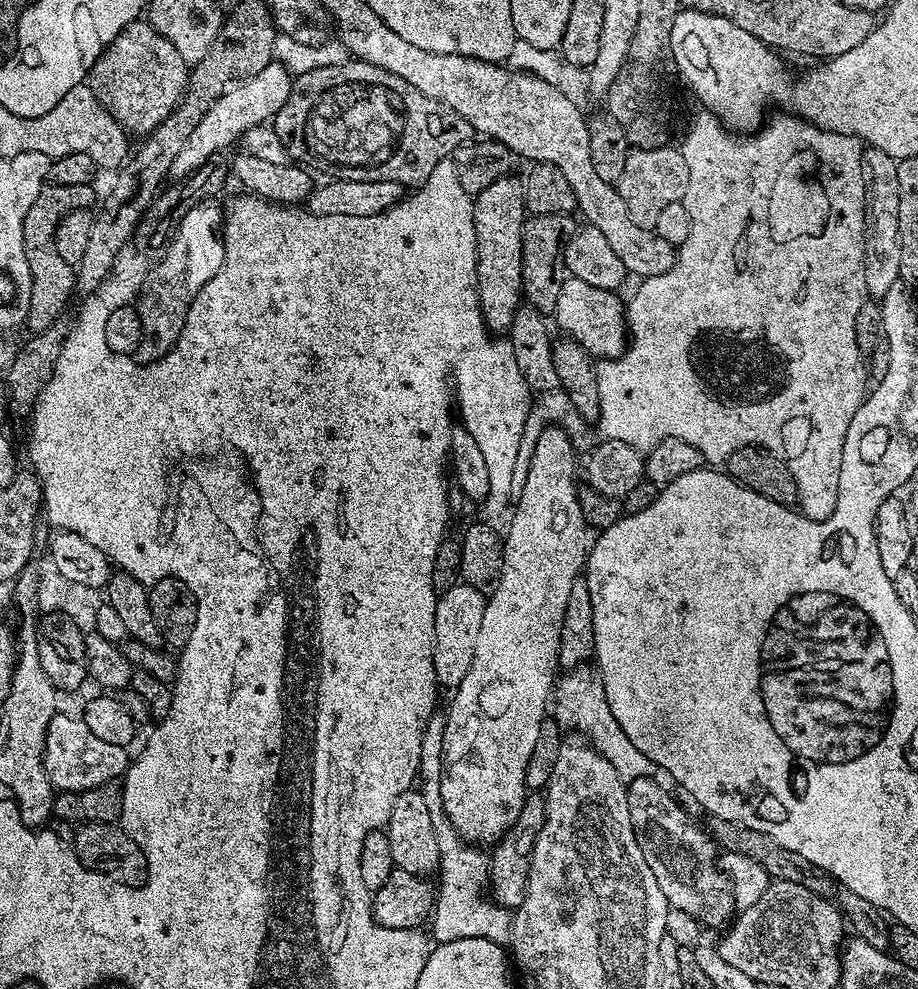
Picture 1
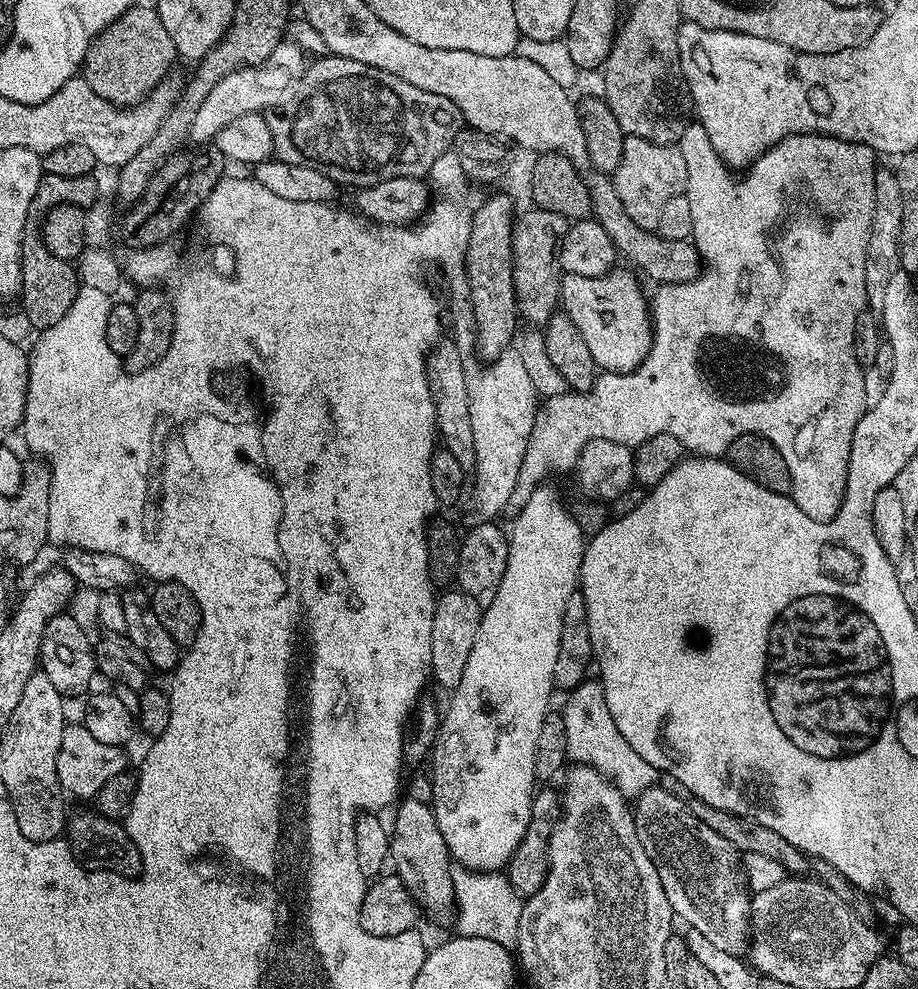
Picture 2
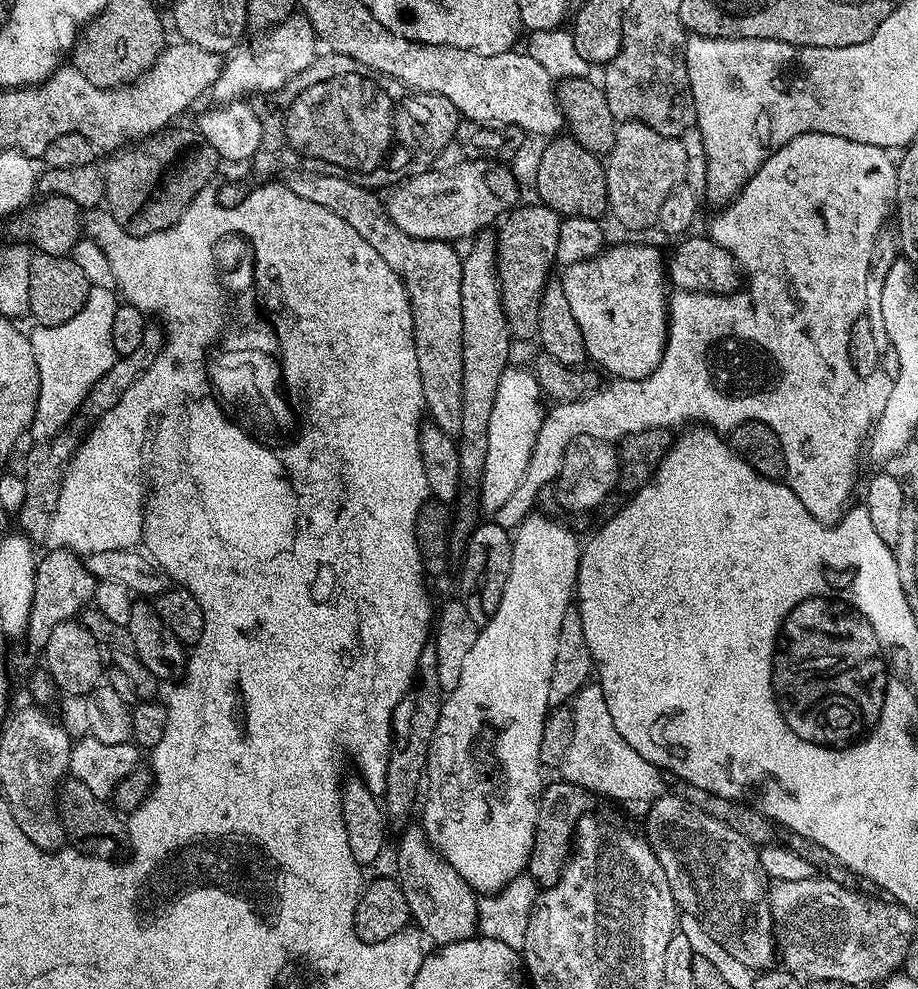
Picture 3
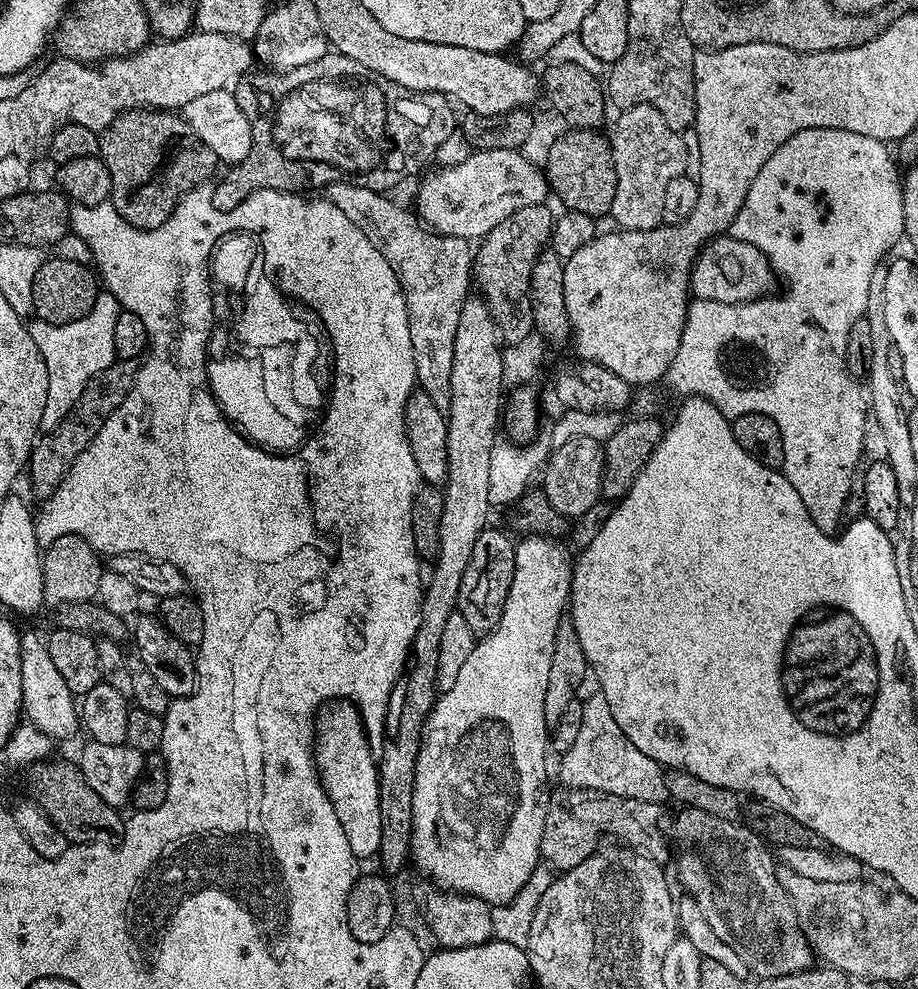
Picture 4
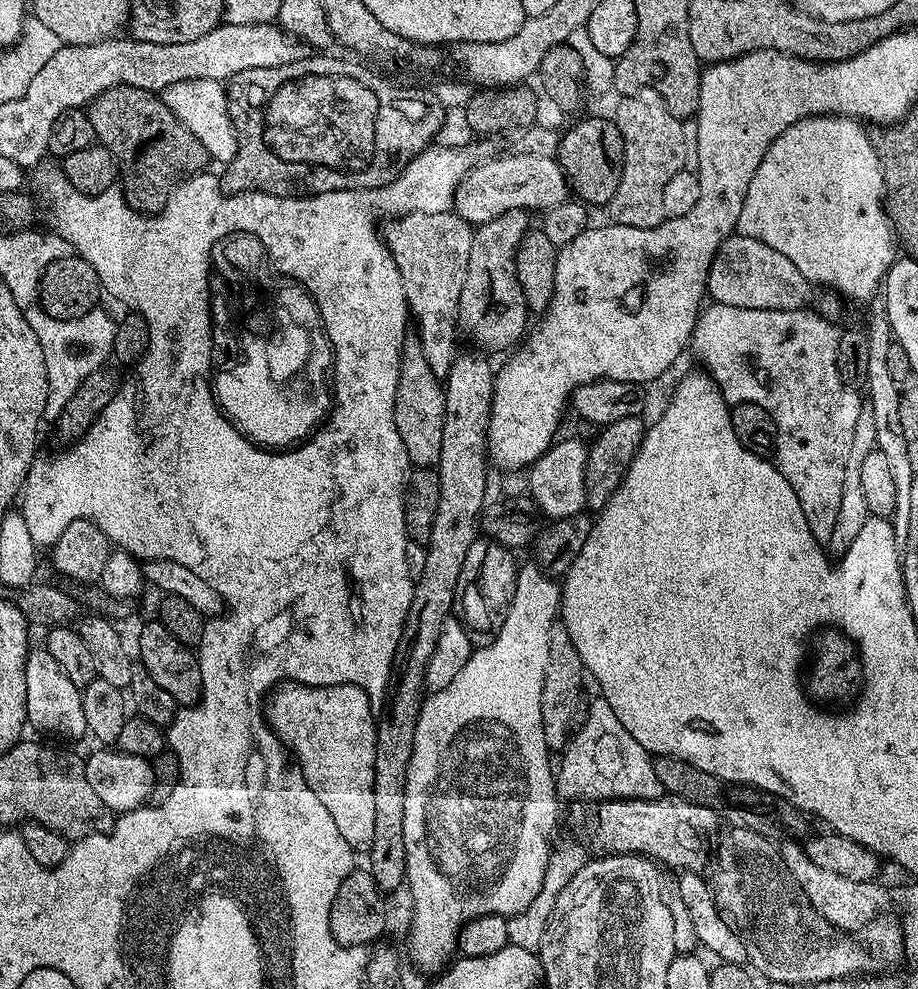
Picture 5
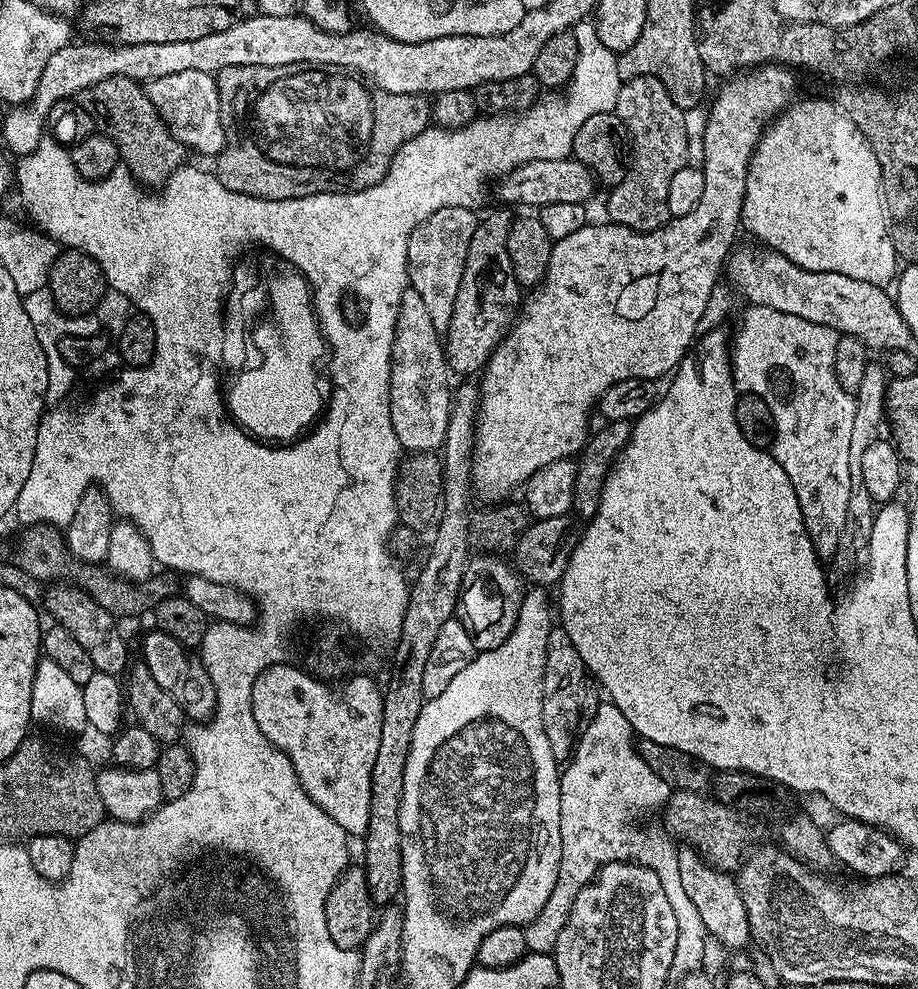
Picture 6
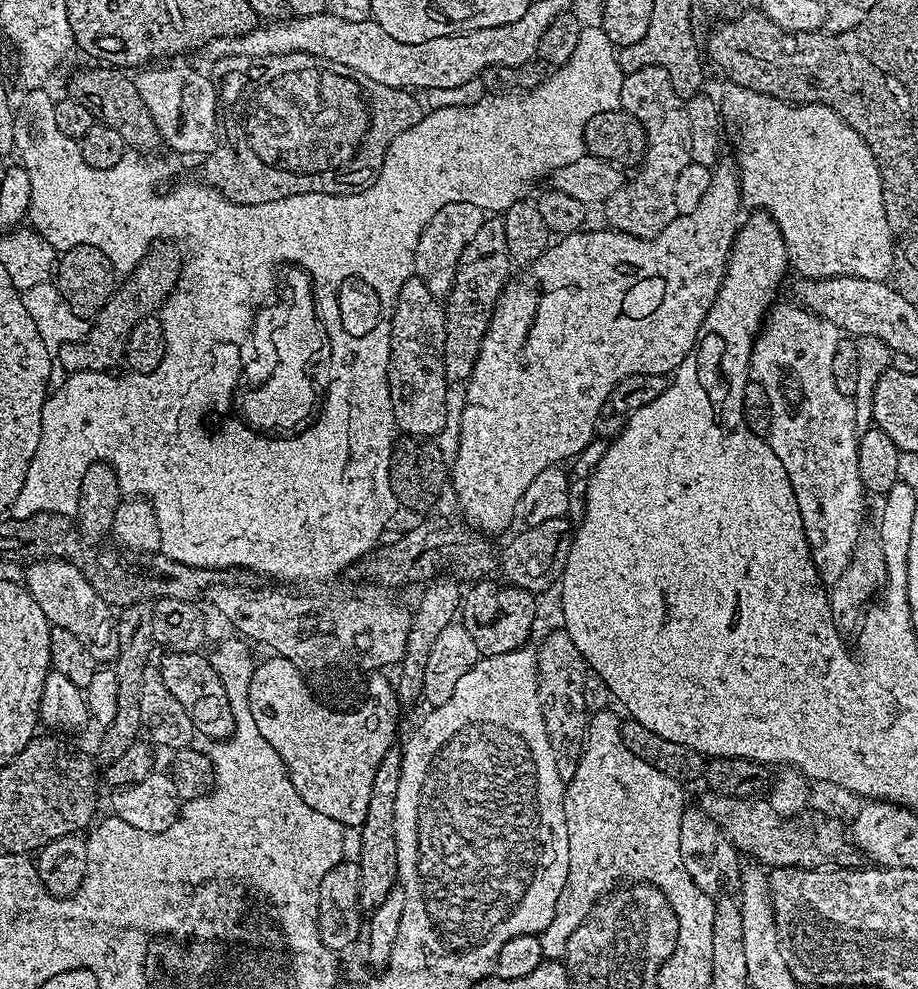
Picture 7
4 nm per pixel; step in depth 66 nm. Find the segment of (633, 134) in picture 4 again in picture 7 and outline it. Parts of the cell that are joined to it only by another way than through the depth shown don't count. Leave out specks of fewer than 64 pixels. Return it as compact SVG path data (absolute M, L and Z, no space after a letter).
M642 66L642 70L634 70L625 75L622 82L622 94L620 95L620 108L634 118L638 118L638 122L643 126L648 139L648 149L643 162L635 169L636 177L633 180L631 177L618 190L614 190L614 194L610 194L610 198L606 198L602 212L608 219L607 227L611 231L649 240L662 234L662 230L666 230L666 226L670 226L677 215L674 206L674 185L680 171L687 164L693 163L690 118L688 117L688 109L685 108L685 100L674 90L674 86L670 82L670 74L666 74L666 70L662 70L658 66Z

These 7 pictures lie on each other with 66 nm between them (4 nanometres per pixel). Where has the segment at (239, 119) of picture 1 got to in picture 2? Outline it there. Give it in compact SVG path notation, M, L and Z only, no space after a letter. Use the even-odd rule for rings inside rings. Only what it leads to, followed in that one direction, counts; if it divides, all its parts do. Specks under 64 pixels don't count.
M281 42L276 49L261 64L250 68L239 68L231 72L198 106L198 114L194 114L194 122L190 126L189 141L196 146L204 146L215 141L216 136L234 118L251 112L263 113L264 108L276 110L285 103L287 96L293 95L297 84L302 80L302 63L300 64L301 49L292 42ZM284 100L284 101L283 101ZM208 140L208 141L207 141ZM196 143L196 144L195 144Z

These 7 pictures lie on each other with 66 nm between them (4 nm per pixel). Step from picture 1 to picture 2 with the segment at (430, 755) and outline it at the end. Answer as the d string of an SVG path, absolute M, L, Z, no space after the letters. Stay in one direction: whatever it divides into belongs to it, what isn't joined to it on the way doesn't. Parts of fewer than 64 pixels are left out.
M459 866L452 869L456 906L454 909L455 931L462 936L490 938L490 942L498 942L498 946L515 949L520 919L524 909L524 900L519 895L504 896L505 885L500 885L501 877L494 872L473 872L471 868Z

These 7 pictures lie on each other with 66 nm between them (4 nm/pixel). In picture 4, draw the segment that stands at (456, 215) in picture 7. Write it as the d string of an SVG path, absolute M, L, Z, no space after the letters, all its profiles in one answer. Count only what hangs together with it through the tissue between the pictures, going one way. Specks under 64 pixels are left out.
M344 178L337 184L329 184L326 189L326 199L334 206L338 206L338 210L342 210L342 214L346 214L346 218L350 218L350 222L354 222L354 226L358 226L362 234L366 234L374 250L378 250L378 254L382 254L382 258L390 262L390 270L394 270L402 294L406 298L416 383L421 391L430 396L434 406L447 410L450 406L450 373L454 367L454 334L458 334L458 318L462 318L462 306L474 284L472 275L474 248L467 240L432 231L409 209L408 213L406 209L399 208L394 201L387 198L387 195L379 191L354 185Z

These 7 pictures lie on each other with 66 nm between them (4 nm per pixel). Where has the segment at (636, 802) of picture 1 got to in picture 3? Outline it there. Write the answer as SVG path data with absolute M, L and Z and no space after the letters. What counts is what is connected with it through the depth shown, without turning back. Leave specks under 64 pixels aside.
M665 794L660 796L657 800L651 801L649 808L652 809L649 810L648 817L644 820L644 829L642 829L642 832L648 844L652 847L652 853L658 858L662 870L666 870L666 882L670 882L670 894L674 894L674 902L676 903L677 909L681 913L698 918L698 922L707 930L710 938L714 938L714 942L718 942L718 946L722 946L722 950L726 950L726 954L730 954L730 958L742 962L742 966L753 970L771 969L773 967L772 959L775 961L778 956L778 944L774 939L774 921L766 899L766 884L762 879L762 873L760 871L760 854L757 845L751 844L746 837L738 834L738 830L726 826L726 822L722 822L718 818L706 814L701 808L695 808L691 802L684 800L679 794L672 794L672 796L671 794Z

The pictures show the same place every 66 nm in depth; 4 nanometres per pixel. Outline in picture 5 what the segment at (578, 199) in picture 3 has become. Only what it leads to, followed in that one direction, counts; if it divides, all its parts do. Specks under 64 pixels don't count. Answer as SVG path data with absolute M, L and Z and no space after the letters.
M588 116L577 122L573 128L563 129L564 137L554 151L564 176L568 180L571 191L576 192L581 201L588 206L600 204L606 206L614 198L614 190L618 190L618 182L622 182L622 162L624 161L624 143L615 119L604 116Z

